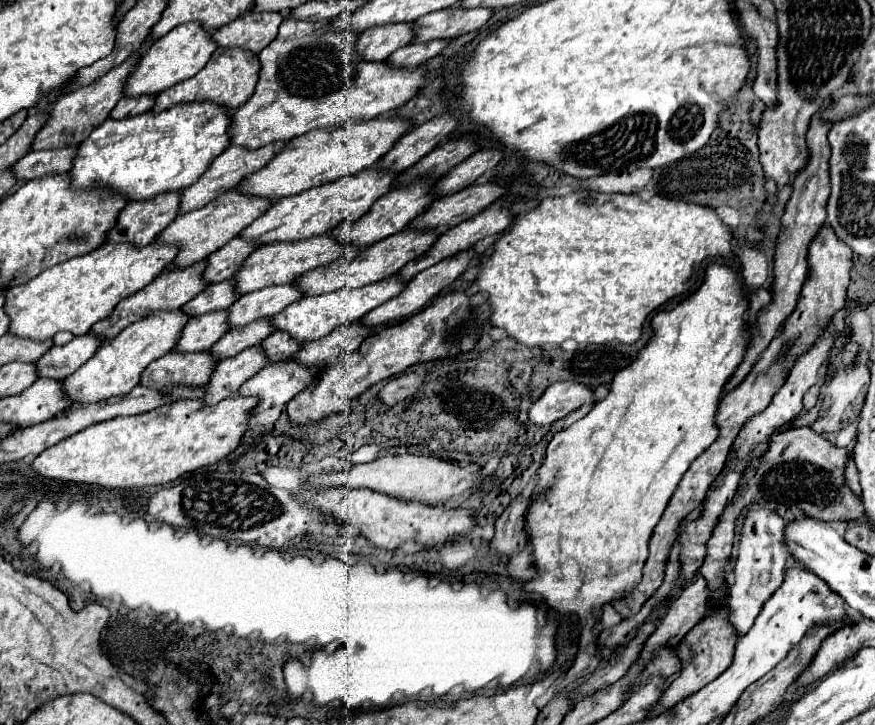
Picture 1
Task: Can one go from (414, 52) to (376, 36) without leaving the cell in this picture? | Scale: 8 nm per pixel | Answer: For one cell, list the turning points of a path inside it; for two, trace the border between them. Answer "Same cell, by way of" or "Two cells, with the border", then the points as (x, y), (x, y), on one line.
Two cells, with the border (386, 61), (395, 51), (397, 51), (397, 49), (400, 49), (401, 47), (406, 47), (407, 45), (409, 45), (409, 43), (413, 42)

